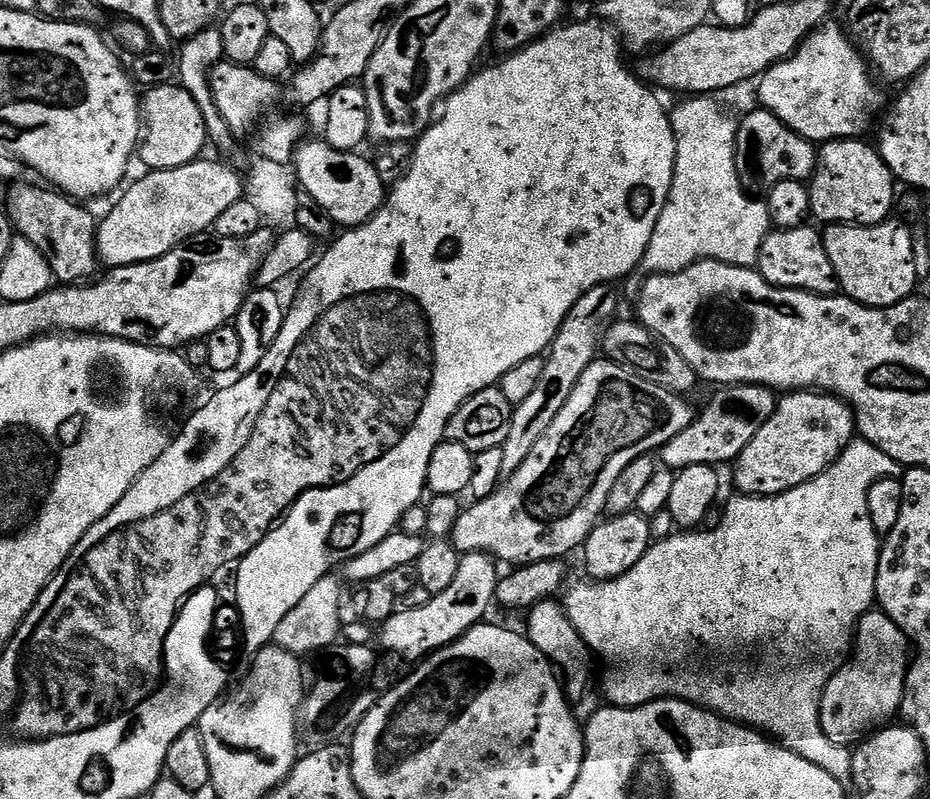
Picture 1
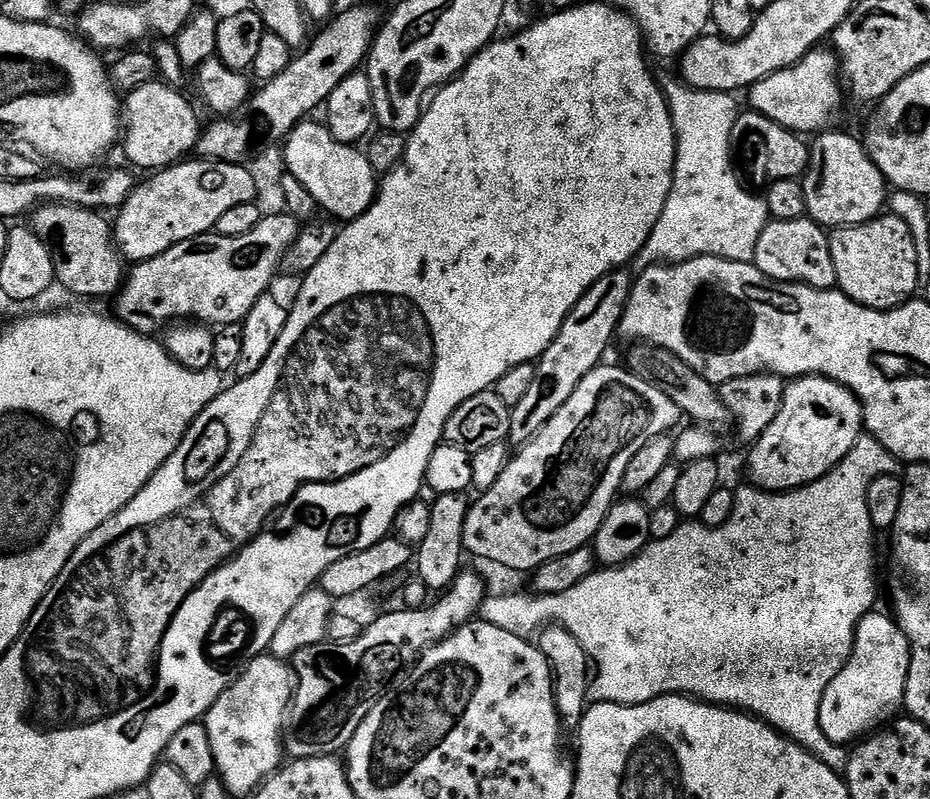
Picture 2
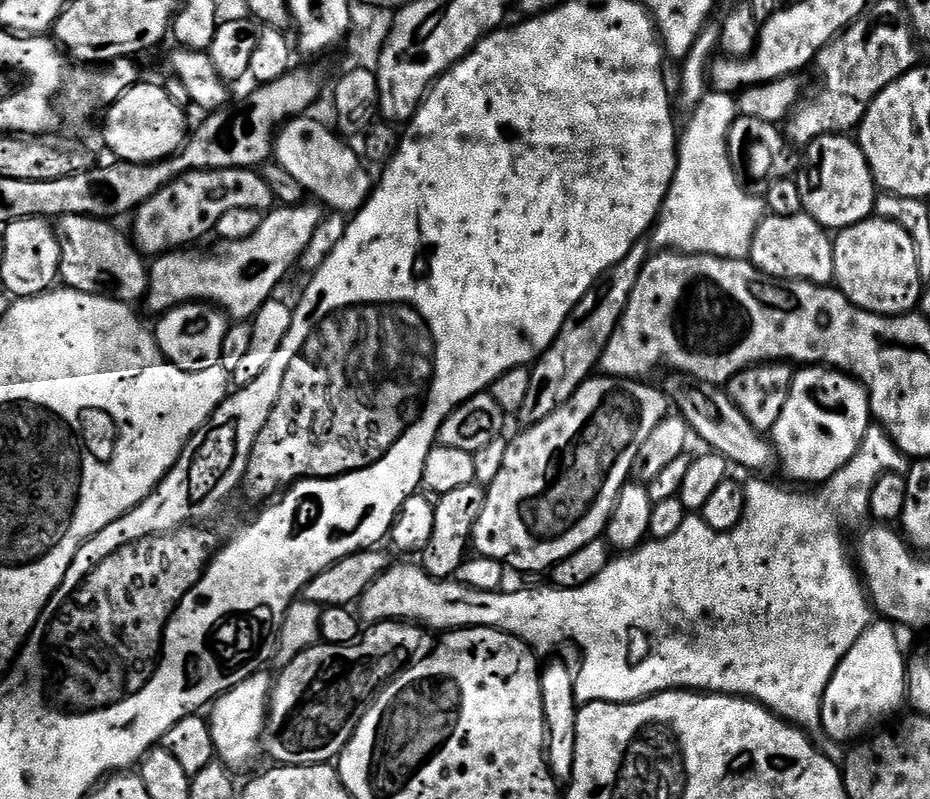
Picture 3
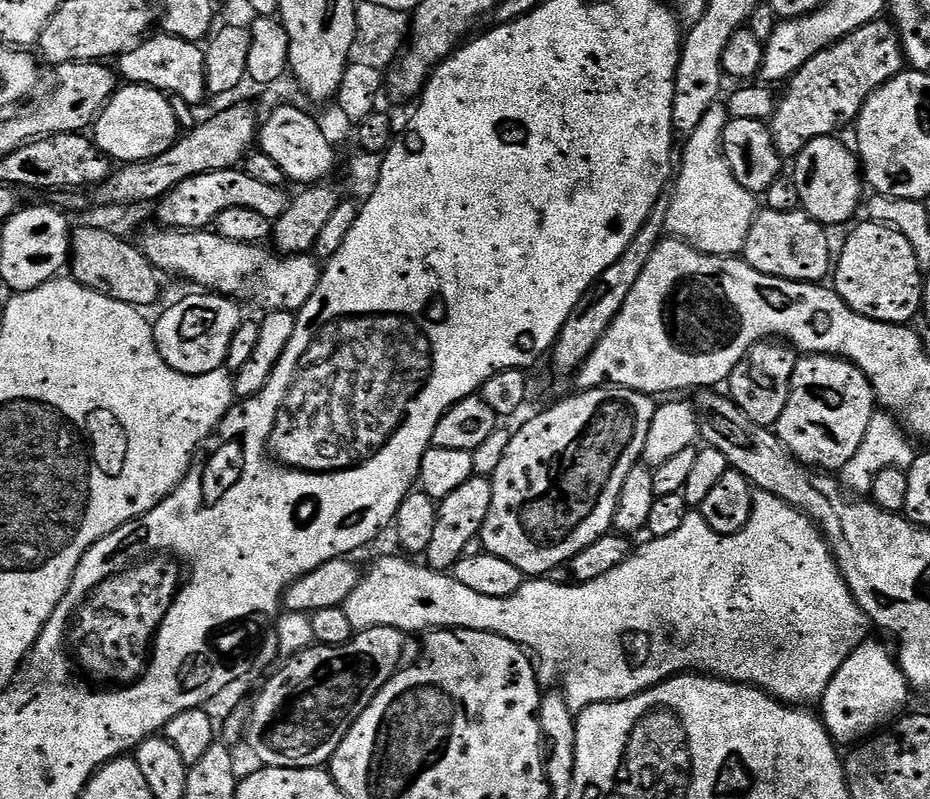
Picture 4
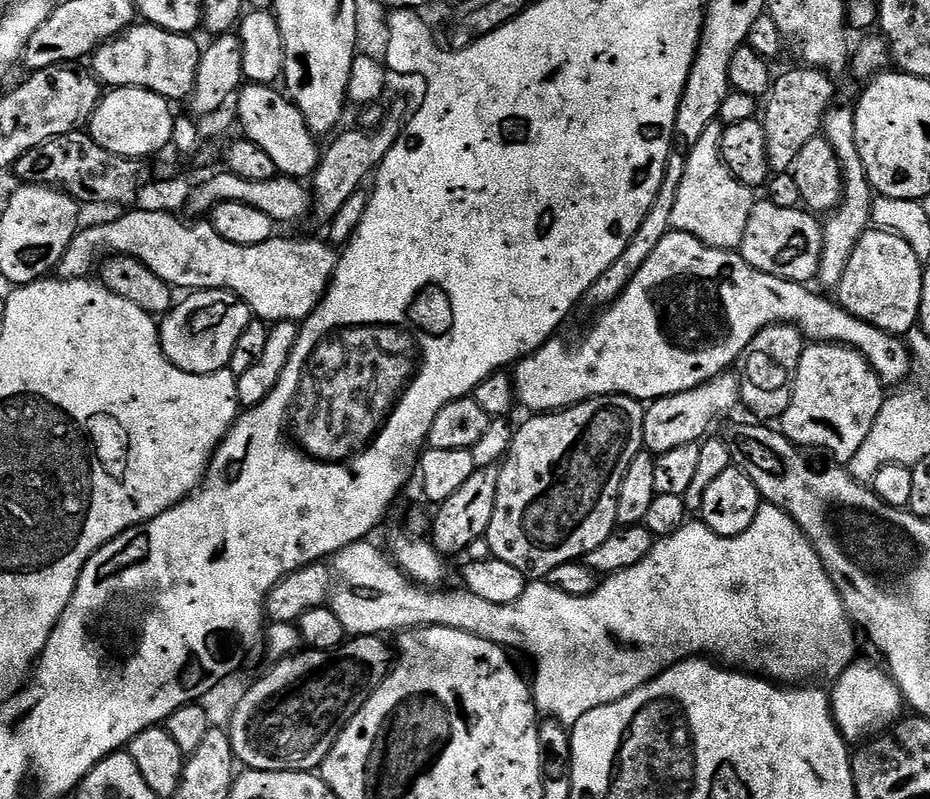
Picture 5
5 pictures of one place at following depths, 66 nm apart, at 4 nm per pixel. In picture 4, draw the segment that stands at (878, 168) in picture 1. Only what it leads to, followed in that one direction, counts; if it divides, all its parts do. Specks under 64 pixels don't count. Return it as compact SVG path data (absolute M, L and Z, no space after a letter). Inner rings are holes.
M819 136L795 156L796 165L790 169L794 186L798 186L800 208L811 220L825 226L846 223L859 208L861 211L866 196L862 165L857 153L849 148L836 136Z

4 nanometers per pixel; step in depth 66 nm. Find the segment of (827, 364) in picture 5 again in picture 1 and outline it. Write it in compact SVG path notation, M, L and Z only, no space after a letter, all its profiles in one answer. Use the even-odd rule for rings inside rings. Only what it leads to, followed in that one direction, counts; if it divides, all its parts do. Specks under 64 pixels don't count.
M819 390L785 395L774 414L742 450L731 469L735 491L742 496L777 496L814 479L844 453L854 438L852 411L839 396ZM736 468L736 469L735 469Z

